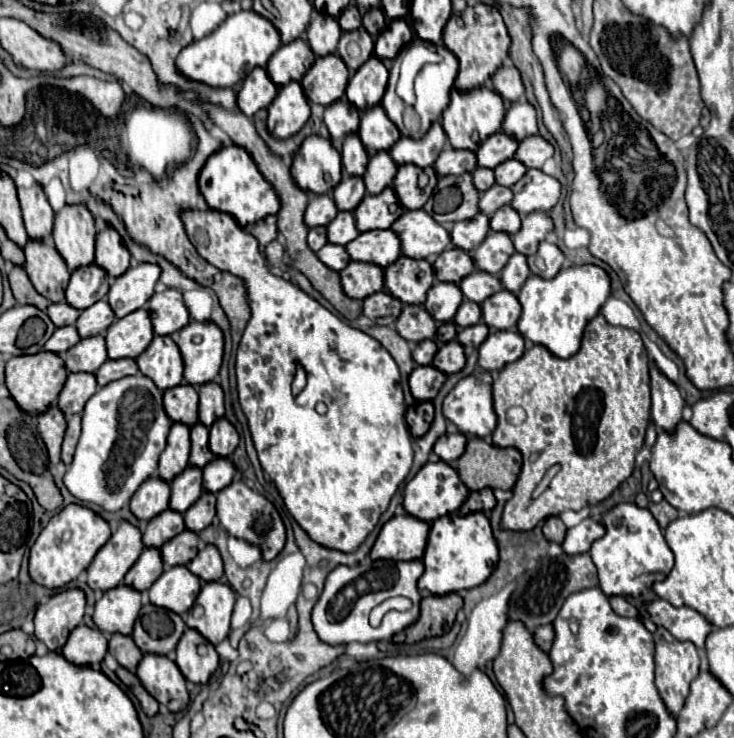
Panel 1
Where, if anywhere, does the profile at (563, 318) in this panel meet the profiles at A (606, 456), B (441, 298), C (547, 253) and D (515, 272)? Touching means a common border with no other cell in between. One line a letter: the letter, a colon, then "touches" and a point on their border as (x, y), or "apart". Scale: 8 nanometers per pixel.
A: touches (575, 352)
B: apart
C: touches (546, 278)
D: touches (523, 284)

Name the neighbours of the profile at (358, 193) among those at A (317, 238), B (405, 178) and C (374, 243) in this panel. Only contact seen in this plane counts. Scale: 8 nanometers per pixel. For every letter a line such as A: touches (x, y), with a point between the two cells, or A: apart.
A: apart
B: apart
C: apart

